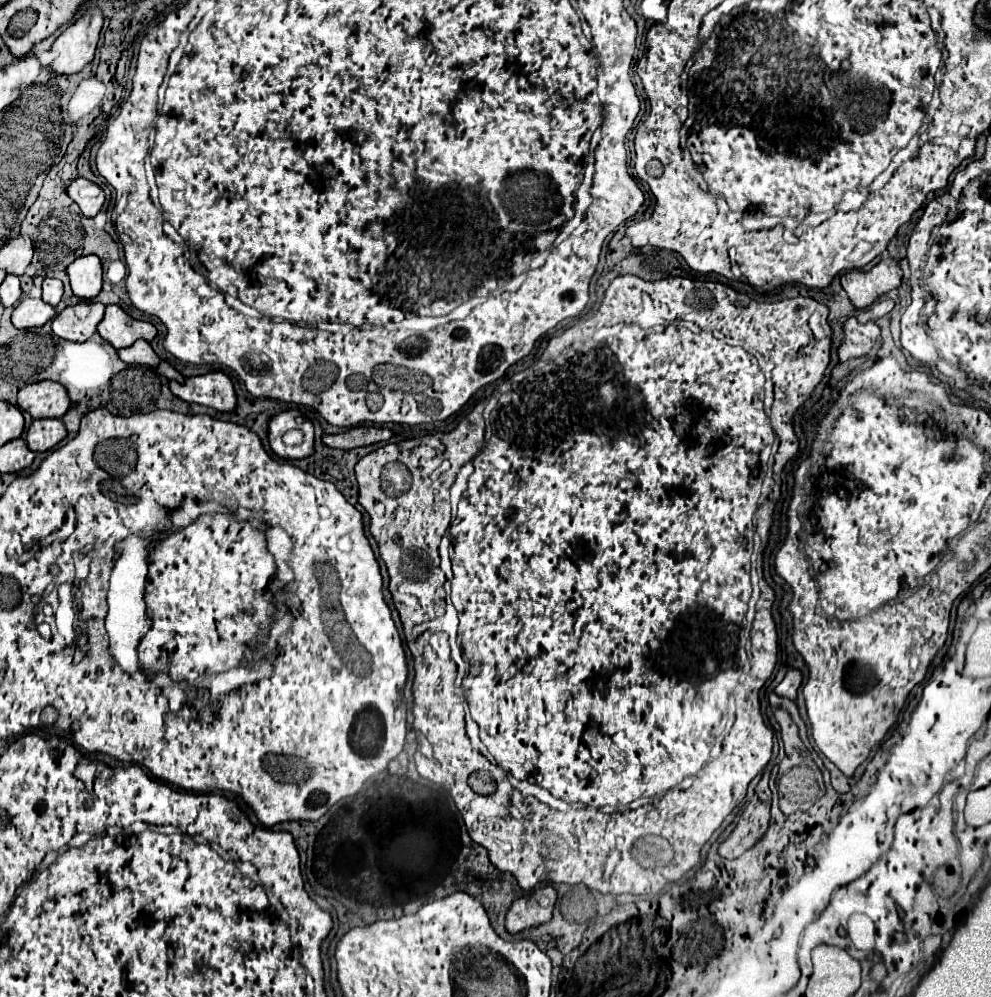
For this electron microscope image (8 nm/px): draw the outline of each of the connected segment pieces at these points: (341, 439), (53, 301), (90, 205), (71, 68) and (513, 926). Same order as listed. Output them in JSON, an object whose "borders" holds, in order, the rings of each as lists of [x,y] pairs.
{"borders":[[[[353,426],[339,434],[325,434],[323,442],[331,448],[351,450],[351,448],[359,448],[359,446],[367,446],[367,444],[387,442],[391,436],[393,436],[393,432],[387,428],[381,428],[381,426]]],[[[45,278],[43,282],[43,300],[51,306],[57,306],[63,298],[63,282],[57,278]]],[[[77,178],[71,182],[71,186],[67,188],[69,196],[79,204],[81,212],[89,218],[97,216],[97,212],[103,208],[105,204],[105,192],[91,180],[85,178]]],[[[87,10],[77,18],[55,42],[55,60],[49,64],[53,74],[75,74],[83,70],[95,56],[99,34],[103,28],[103,14],[99,10]]],[[[551,884],[537,888],[537,892],[529,892],[521,898],[515,898],[511,910],[507,912],[507,930],[511,934],[517,934],[525,928],[549,922],[553,916],[555,902],[557,890]]]]}

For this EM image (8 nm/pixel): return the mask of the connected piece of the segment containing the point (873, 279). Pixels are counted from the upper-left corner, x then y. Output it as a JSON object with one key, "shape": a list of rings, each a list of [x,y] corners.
{"shape":[[[887,258],[887,260],[881,260],[877,266],[873,266],[869,272],[863,272],[863,274],[851,272],[851,276],[841,276],[841,286],[849,294],[851,304],[863,310],[871,306],[879,296],[899,288],[901,276],[903,272],[897,260]]]}

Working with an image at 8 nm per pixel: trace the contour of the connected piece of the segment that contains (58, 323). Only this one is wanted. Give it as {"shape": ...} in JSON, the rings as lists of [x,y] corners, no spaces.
{"shape":[[[83,300],[75,306],[67,306],[61,314],[53,318],[51,322],[53,334],[75,342],[89,340],[97,332],[97,326],[103,320],[103,314],[105,314],[105,306],[101,302]]]}

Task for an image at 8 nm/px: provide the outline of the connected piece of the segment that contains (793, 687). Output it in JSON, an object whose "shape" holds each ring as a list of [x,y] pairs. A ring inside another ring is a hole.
{"shape":[[[789,668],[787,676],[785,676],[783,682],[775,688],[775,692],[777,692],[779,696],[787,696],[787,698],[795,700],[795,698],[797,698],[797,690],[799,690],[801,684],[803,684],[803,672],[801,672],[799,668]]]}

